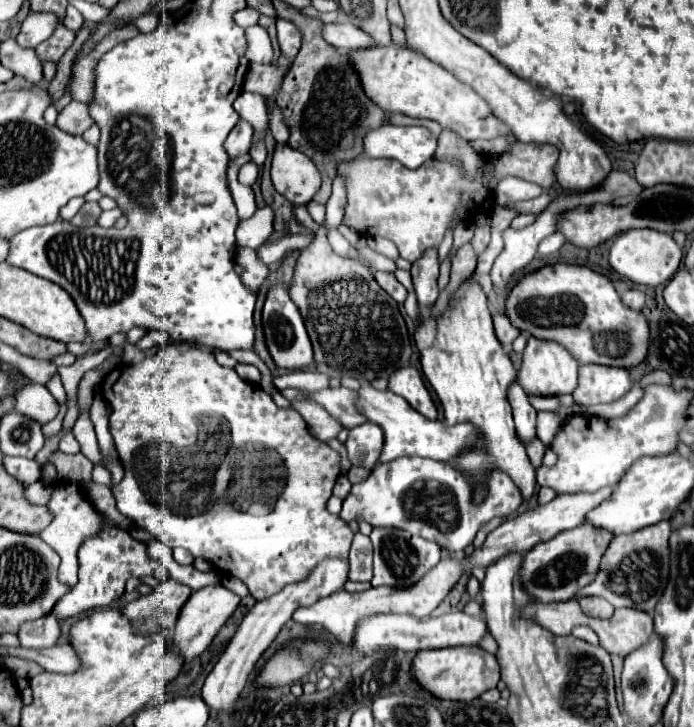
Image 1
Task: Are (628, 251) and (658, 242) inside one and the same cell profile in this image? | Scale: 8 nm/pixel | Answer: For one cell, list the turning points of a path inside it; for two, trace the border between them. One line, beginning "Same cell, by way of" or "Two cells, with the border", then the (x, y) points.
Same cell, by way of (638, 249)

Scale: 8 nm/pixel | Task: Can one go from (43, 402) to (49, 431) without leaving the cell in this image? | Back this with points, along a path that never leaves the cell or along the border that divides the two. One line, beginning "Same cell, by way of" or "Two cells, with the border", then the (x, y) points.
Two cells, with the border (43, 426), (45, 424), (48, 424), (49, 422), (52, 422), (59, 415), (59, 406)

